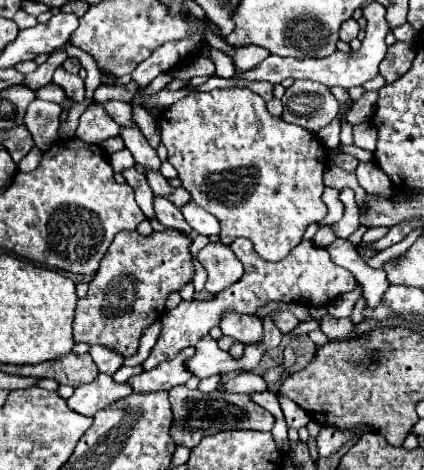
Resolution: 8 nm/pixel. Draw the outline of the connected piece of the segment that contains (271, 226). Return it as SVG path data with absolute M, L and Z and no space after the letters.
M216 88L212 92L192 92L188 94L186 98L182 98L180 102L172 104L170 108L166 108L160 116L158 116L158 126L160 126L160 136L162 136L162 144L166 146L168 150L168 162L176 168L178 172L178 178L182 182L182 188L186 188L192 196L192 200L202 206L204 210L212 212L218 220L220 220L220 244L226 244L230 246L236 238L244 236L248 238L252 244L254 244L254 250L264 258L264 260L270 260L270 262L276 262L276 260L282 260L284 256L288 256L288 252L300 244L302 240L302 234L304 230L312 224L312 222L320 222L328 208L326 204L322 202L322 192L324 192L324 184L322 184L322 172L324 172L324 166L326 166L326 148L322 146L322 142L316 140L316 136L312 136L308 130L300 128L300 126L294 126L294 124L286 124L282 122L280 118L272 118L266 110L266 102L262 100L262 96L254 94L252 90L246 90L246 88Z

